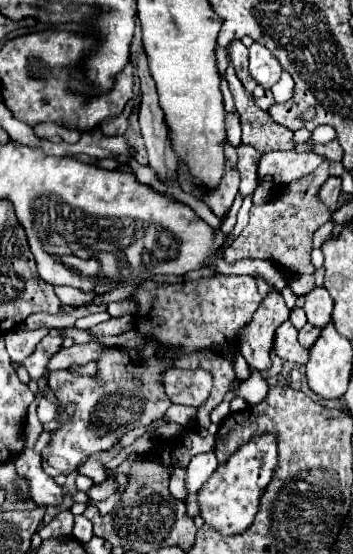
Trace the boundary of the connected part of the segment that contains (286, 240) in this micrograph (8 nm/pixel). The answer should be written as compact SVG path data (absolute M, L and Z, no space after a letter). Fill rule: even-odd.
M320 164L318 168L306 177L290 182L284 192L274 196L264 206L250 208L250 222L244 232L234 240L234 244L224 252L224 260L234 264L246 258L266 258L274 264L282 264L296 274L312 274L314 266L310 262L312 252L312 234L330 220L330 212L316 198L318 186L322 186L328 178L328 164Z

